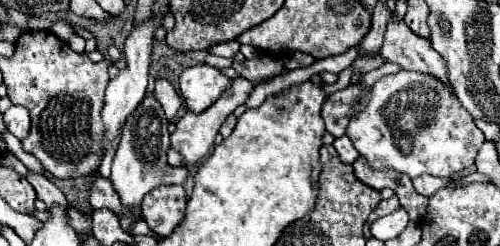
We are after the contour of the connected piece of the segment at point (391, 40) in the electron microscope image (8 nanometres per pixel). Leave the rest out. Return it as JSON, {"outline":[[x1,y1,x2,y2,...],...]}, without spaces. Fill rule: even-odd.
{"outline":[[389,20,385,42,381,46,381,56,387,62,399,64,403,70,433,74,441,82,451,86,447,80,443,58,431,48,431,42,427,38,413,34,405,22]]}

